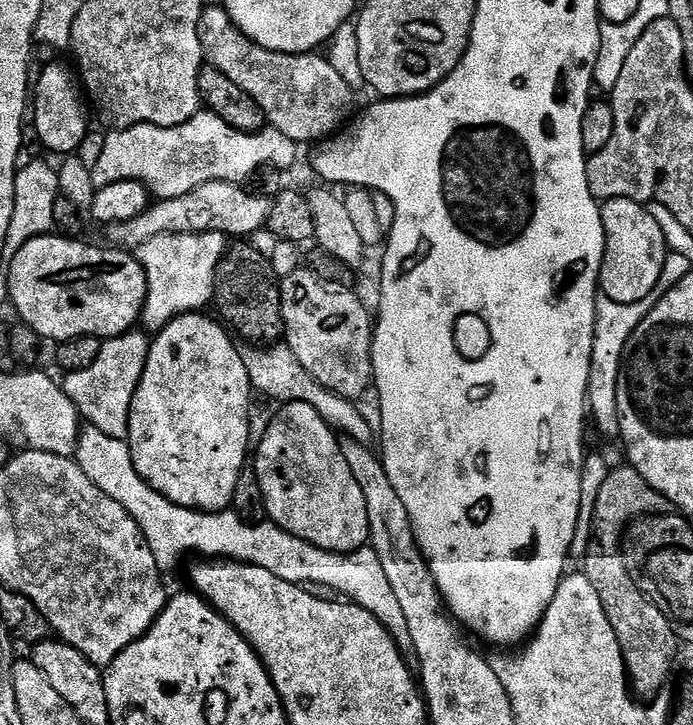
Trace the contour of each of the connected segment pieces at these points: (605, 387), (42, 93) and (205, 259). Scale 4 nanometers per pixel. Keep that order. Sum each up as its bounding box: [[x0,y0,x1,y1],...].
[[588,292,651,436],[34,64,89,153],[135,232,228,333]]

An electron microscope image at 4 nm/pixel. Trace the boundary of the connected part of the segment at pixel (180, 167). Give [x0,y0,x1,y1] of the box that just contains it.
[91,110,298,200]

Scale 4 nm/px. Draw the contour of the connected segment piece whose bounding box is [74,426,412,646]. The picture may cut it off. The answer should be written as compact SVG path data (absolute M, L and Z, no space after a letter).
M91 426L85 427L80 434L80 447L76 449L74 457L80 469L100 487L114 502L118 502L138 522L140 529L144 531L144 537L148 540L150 550L154 554L154 562L160 568L161 573L168 574L171 568L176 568L187 556L197 552L200 558L227 558L241 560L244 564L262 566L262 570L270 570L270 574L278 574L291 584L301 586L316 586L321 584L324 588L333 588L341 597L347 598L351 603L360 604L370 614L374 614L388 628L394 639L401 645L411 645L410 629L406 624L405 611L394 592L390 581L386 578L386 572L382 568L382 561L371 546L360 548L356 552L327 552L310 542L306 542L297 536L291 536L286 530L282 530L271 522L249 522L235 510L222 512L199 512L196 508L183 508L163 496L158 490L154 490L138 474L138 470L132 461L132 452L127 443L122 440L110 438L110 434L102 434L102 430Z

